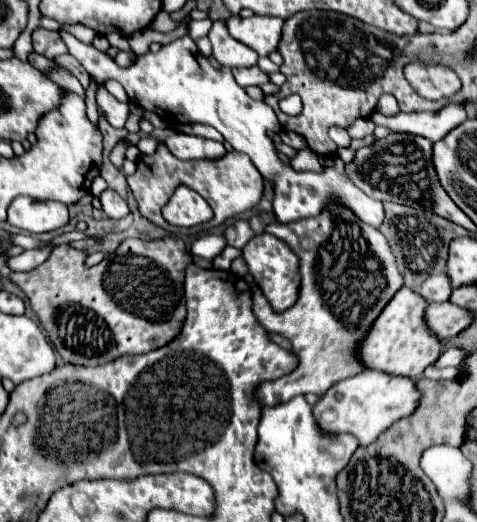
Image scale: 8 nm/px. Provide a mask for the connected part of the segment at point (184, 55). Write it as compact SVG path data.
M61 30L61 36L69 48L69 54L75 56L77 61L89 72L96 82L102 85L102 80L117 80L131 102L139 104L143 110L155 112L155 108L161 108L171 120L183 124L183 122L201 122L211 124L217 128L223 138L233 146L233 150L243 152L251 158L255 168L261 172L263 178L273 180L275 184L275 198L273 198L273 214L279 224L289 224L301 218L317 216L325 202L337 200L351 208L363 222L379 228L381 220L385 216L383 204L365 196L359 188L351 184L344 172L344 162L335 156L334 164L325 172L295 172L285 162L279 160L271 138L267 138L267 128L277 126L279 120L275 112L265 104L257 102L247 96L247 92L235 82L229 68L215 70L205 58L203 66L199 66L195 54L189 50L189 44L195 44L189 36L179 38L171 44L161 46L159 52L147 52L143 56L137 56L135 62L127 68L117 66L117 62L105 52L97 50L89 44L77 40L75 36Z

